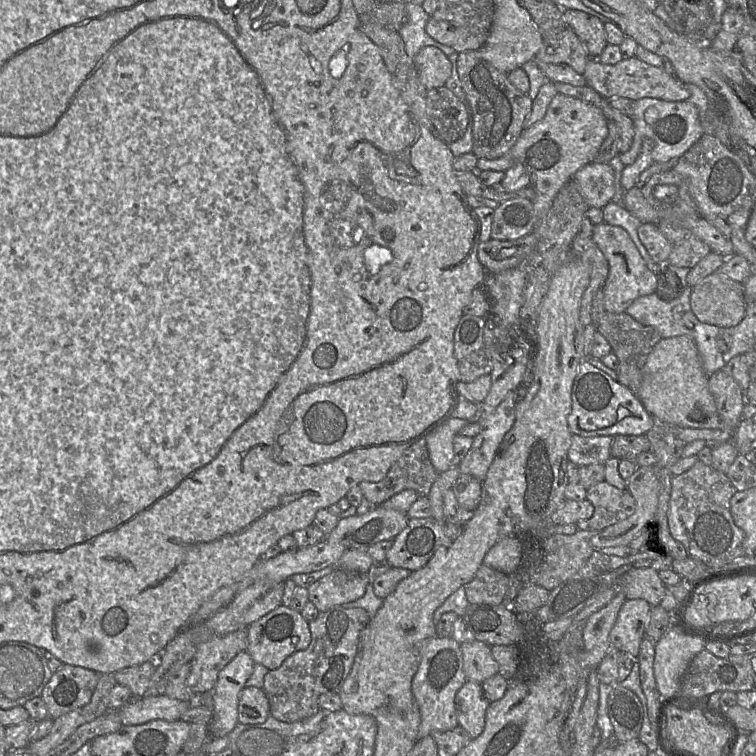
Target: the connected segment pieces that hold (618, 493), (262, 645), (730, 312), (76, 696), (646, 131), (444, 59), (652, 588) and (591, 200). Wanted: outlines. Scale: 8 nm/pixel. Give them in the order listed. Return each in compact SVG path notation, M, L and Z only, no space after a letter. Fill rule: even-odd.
M606 481L587 490L586 499L593 505L591 518L576 523L579 530L600 532L630 517L636 509L634 497L627 490L620 490Z
M280 605L247 627L248 646L246 651L255 663L268 670L275 670L283 661L295 652L305 650L311 643L309 622L300 612Z
M712 273L692 288L690 307L702 323L734 327L745 316L743 283L724 274Z
M63 664L44 686L43 699L48 717L55 719L86 705L95 690L100 674L80 666Z
M642 98L634 102L632 115L634 124L634 140L628 151L618 156L621 164L629 166L635 162L640 154L644 139L654 143L652 158L657 163L667 162L679 158L694 145L705 133L699 119L697 107L690 101L664 101L656 98Z
M421 48L413 59L421 84L427 89L445 86L452 73L448 56L438 48Z
M652 568L629 570L620 577L620 585L626 600L643 599L651 607L659 605L666 593L658 571Z
M592 162L579 169L573 176L572 182L577 184L577 189L590 208L604 208L612 201L615 193L614 171L610 164Z

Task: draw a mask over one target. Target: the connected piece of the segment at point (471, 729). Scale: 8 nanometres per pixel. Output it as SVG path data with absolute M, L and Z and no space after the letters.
M467 680L455 697L458 723L472 739L479 737L485 728L486 711L490 705L482 684Z

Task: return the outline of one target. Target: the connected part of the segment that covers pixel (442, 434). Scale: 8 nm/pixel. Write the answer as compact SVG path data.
M450 418L426 436L429 459L438 473L447 471L454 458L453 440L459 431L471 423L469 420Z

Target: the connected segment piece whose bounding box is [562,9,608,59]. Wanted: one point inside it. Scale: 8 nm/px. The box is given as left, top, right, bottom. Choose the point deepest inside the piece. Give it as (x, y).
(590, 30)

